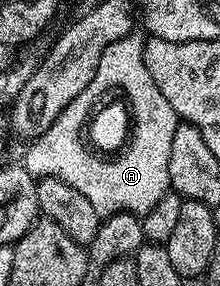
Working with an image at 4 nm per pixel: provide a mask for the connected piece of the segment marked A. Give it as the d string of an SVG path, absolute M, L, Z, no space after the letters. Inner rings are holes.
M132 33L121 37L121 41L113 41L109 44L105 53L101 53L101 65L97 65L97 73L93 73L93 81L89 81L89 85L85 85L85 89L81 89L81 93L77 93L77 97L73 97L73 101L60 113L57 121L53 121L53 125L49 125L49 129L45 129L45 133L41 133L41 137L30 140L28 147L31 148L28 149L27 156L21 159L22 166L26 167L27 172L34 175L36 180L60 179L65 181L65 185L73 185L73 189L78 189L93 204L93 209L97 209L100 217L115 215L118 211L128 211L130 215L142 217L149 209L153 209L153 205L157 205L157 201L161 201L163 195L168 194L171 186L169 148L173 145L177 116L173 105L169 105L169 101L165 101L165 96L161 94L161 89L157 89L157 81L153 81L153 77L149 77L149 69L145 69L144 42L144 36ZM115 85L125 87L133 101L137 131L135 131L135 137L119 143L117 147L113 147L109 151L109 165L107 165L107 163L97 161L89 153L85 153L85 149L77 143L75 135L81 125L81 119L85 115L89 115L87 105L91 103L93 93L101 91L105 87L115 87Z

